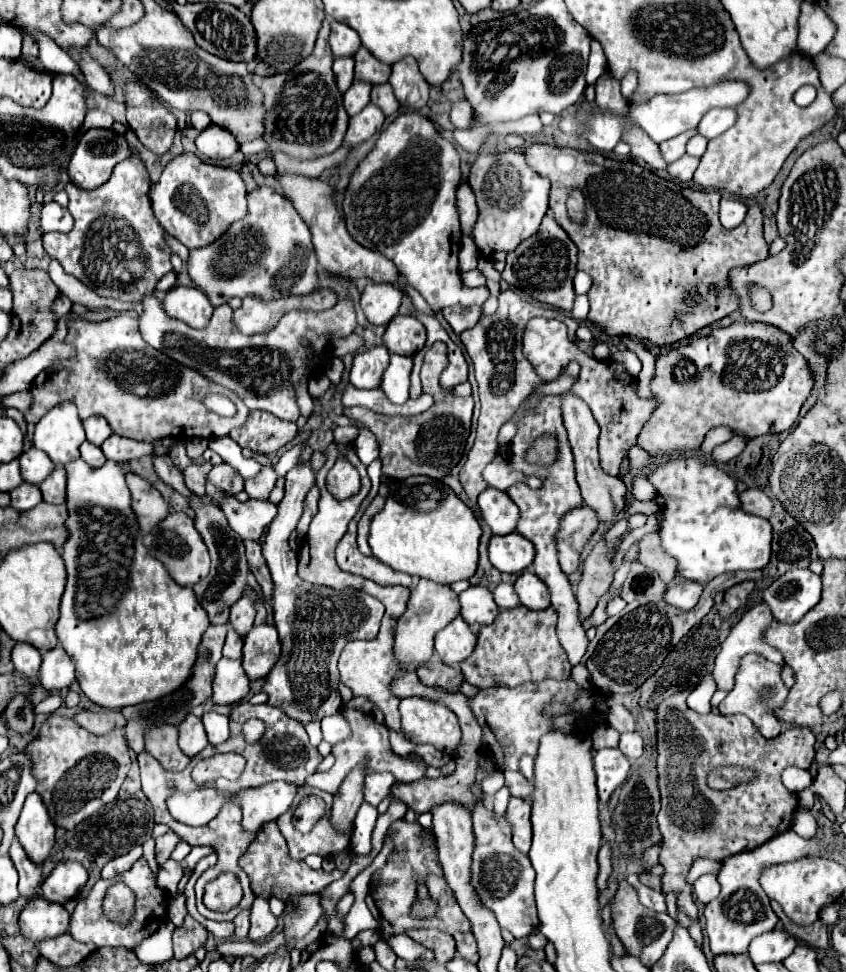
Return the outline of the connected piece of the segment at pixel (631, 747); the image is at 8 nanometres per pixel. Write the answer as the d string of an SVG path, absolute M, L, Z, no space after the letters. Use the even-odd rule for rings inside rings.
M625 732L625 734L621 734L619 750L621 750L629 760L639 758L639 756L643 754L643 740L641 740L639 732Z

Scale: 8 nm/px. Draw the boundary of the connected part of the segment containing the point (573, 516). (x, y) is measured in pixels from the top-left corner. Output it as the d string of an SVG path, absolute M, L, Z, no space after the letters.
M585 504L583 508L575 508L575 512L569 512L563 518L561 528L557 532L557 548L559 548L561 570L565 574L573 574L579 568L579 556L585 544L597 532L597 528L599 518Z

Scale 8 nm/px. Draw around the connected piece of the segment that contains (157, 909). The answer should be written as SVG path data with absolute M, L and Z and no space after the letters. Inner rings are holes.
M139 858L131 870L111 878L111 880L99 880L93 890L81 900L77 902L75 906L75 912L71 914L71 928L69 928L69 934L79 940L79 942L91 942L95 944L97 948L103 948L103 946L125 946L125 948L137 948L141 944L141 940L145 940L147 936L151 936L153 932L157 932L157 928L167 920L167 910L163 906L163 900L165 900L165 892L157 886L157 876L155 872L149 868L147 860L145 858ZM117 882L123 882L127 884L135 896L137 896L137 906L135 906L135 916L131 920L131 924L127 926L119 926L111 920L105 918L103 910L101 910L101 898L105 896L105 890L111 886L111 884L117 884Z

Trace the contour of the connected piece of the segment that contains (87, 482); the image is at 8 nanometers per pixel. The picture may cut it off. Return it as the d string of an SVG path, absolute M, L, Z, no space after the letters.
M79 458L79 460L65 464L65 470L67 470L67 508L69 508L67 528L69 528L69 540L67 540L67 546L61 548L61 556L63 556L65 566L67 566L67 586L65 586L65 594L63 594L63 600L61 600L61 618L57 622L57 638L59 638L61 646L65 648L65 652L69 654L69 658L73 660L77 682L79 682L83 694L91 702L95 702L103 708L109 708L109 710L121 710L123 706L129 706L129 704L159 700L159 698L175 692L177 688L181 688L187 682L187 678L191 676L193 664L197 660L197 648L199 648L201 636L209 628L209 616L199 606L199 602L195 600L193 590L175 584L175 580L171 580L167 568L163 568L163 564L159 564L159 560L155 560L147 552L147 548L143 546L141 532L139 532L135 514L131 510L131 496L129 496L127 484L125 484L125 472L119 468L119 464L107 460L101 468L91 468L89 464L85 464Z

